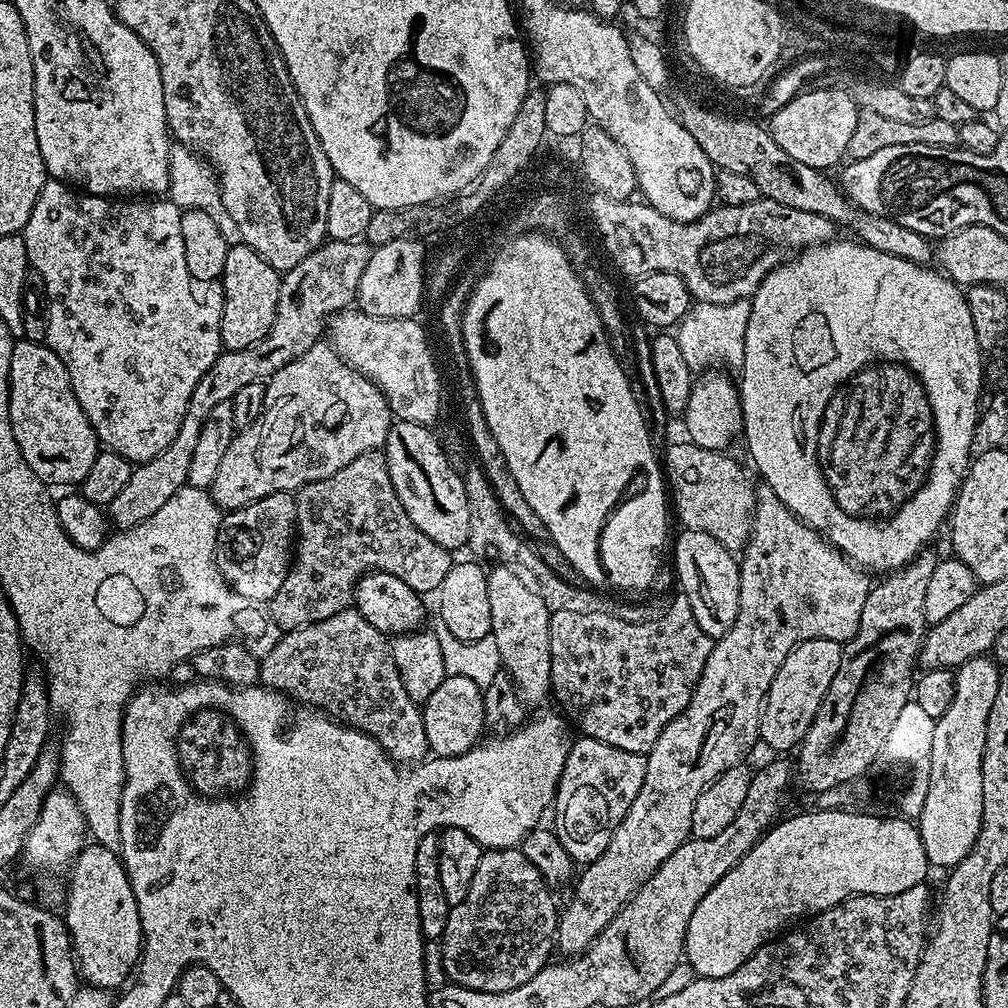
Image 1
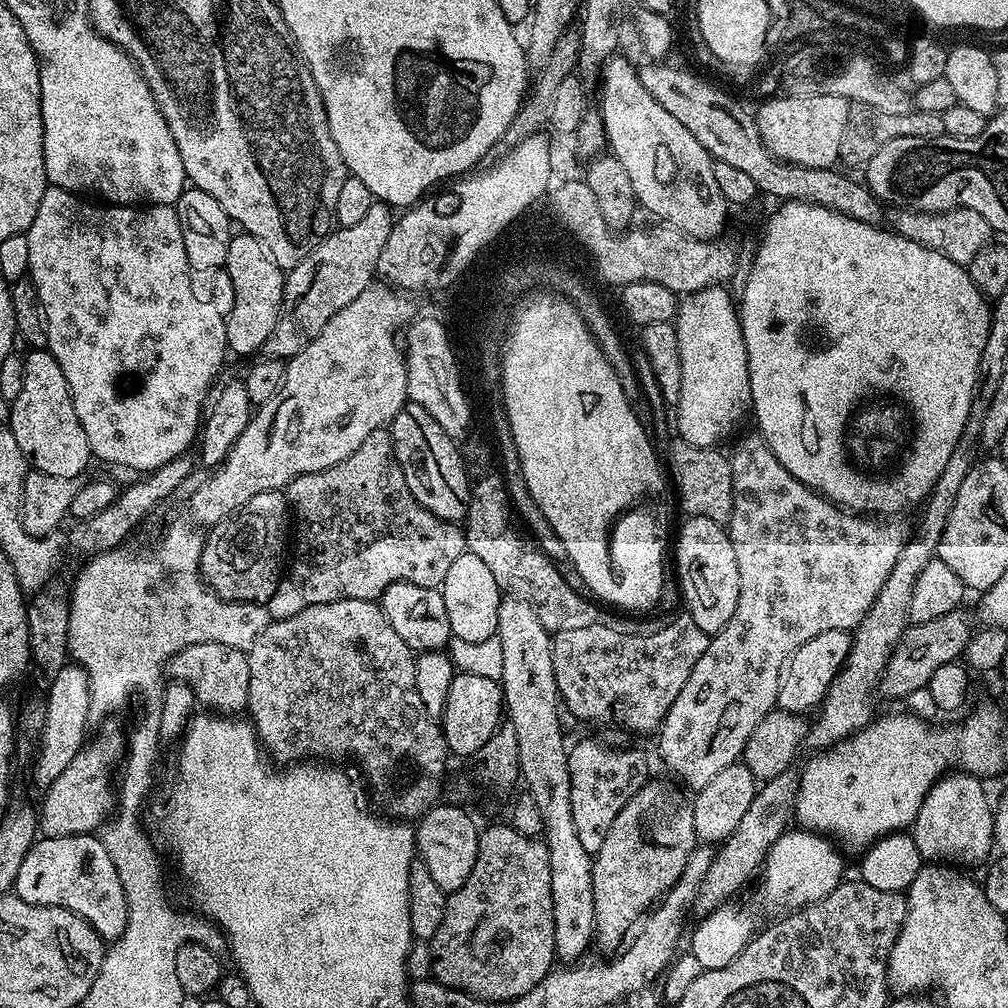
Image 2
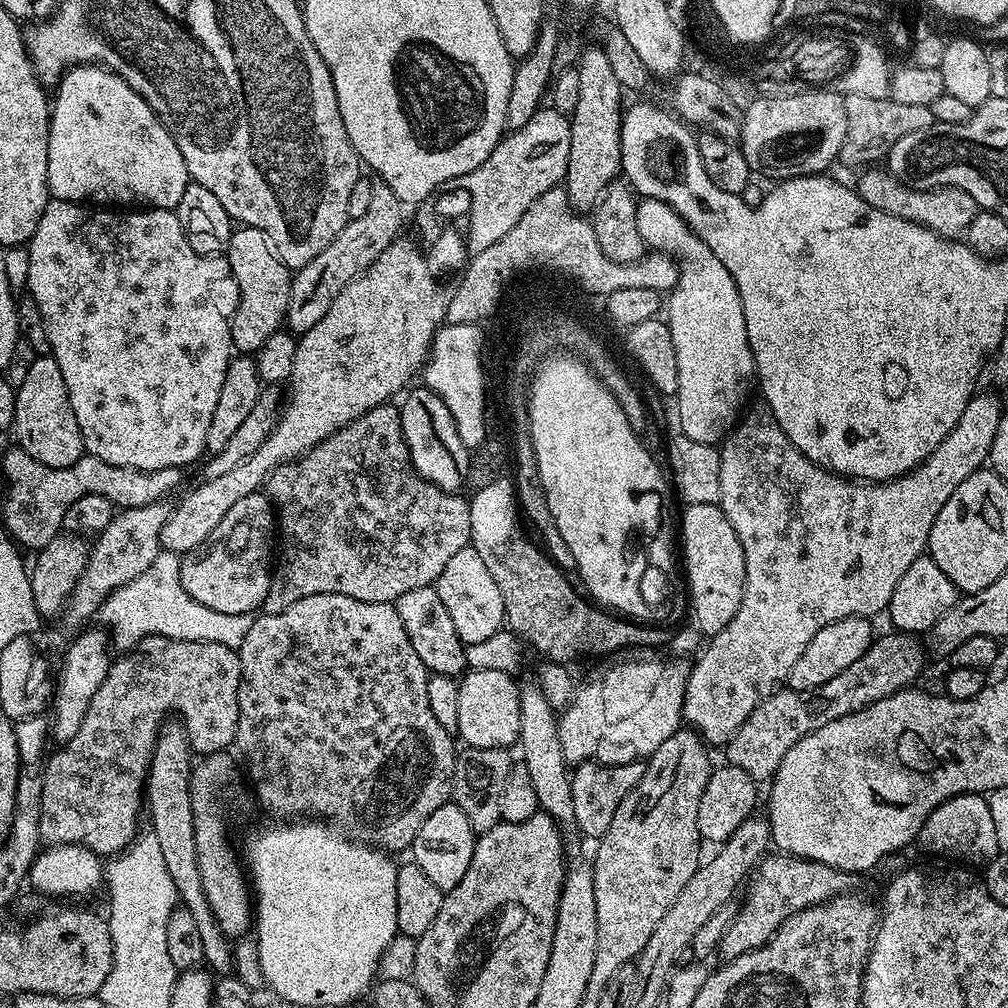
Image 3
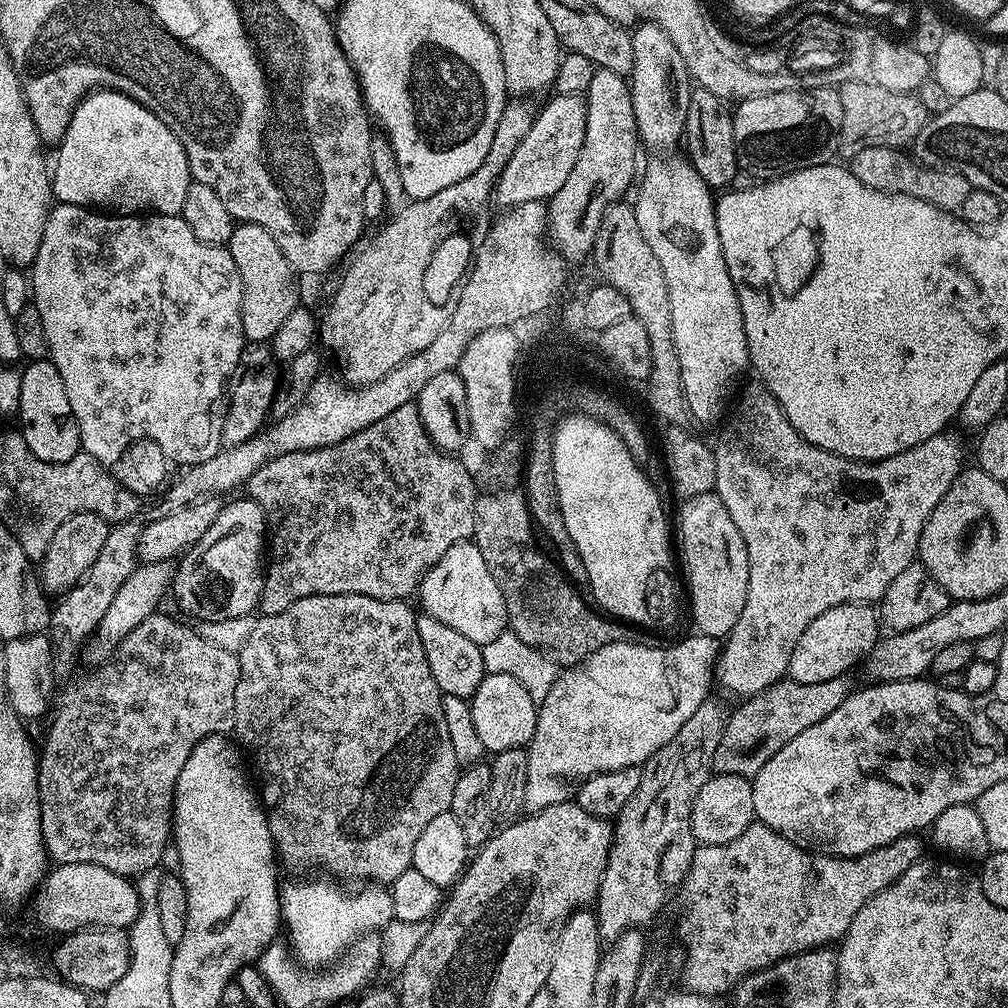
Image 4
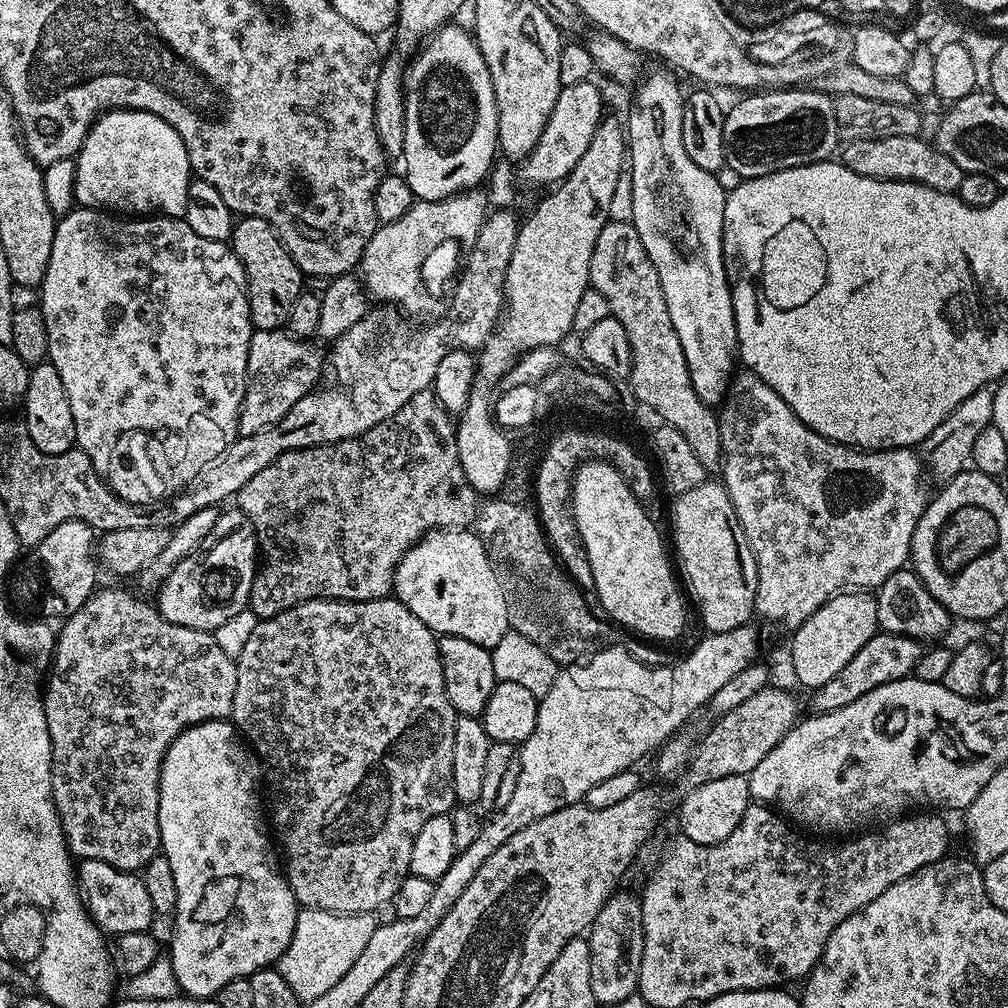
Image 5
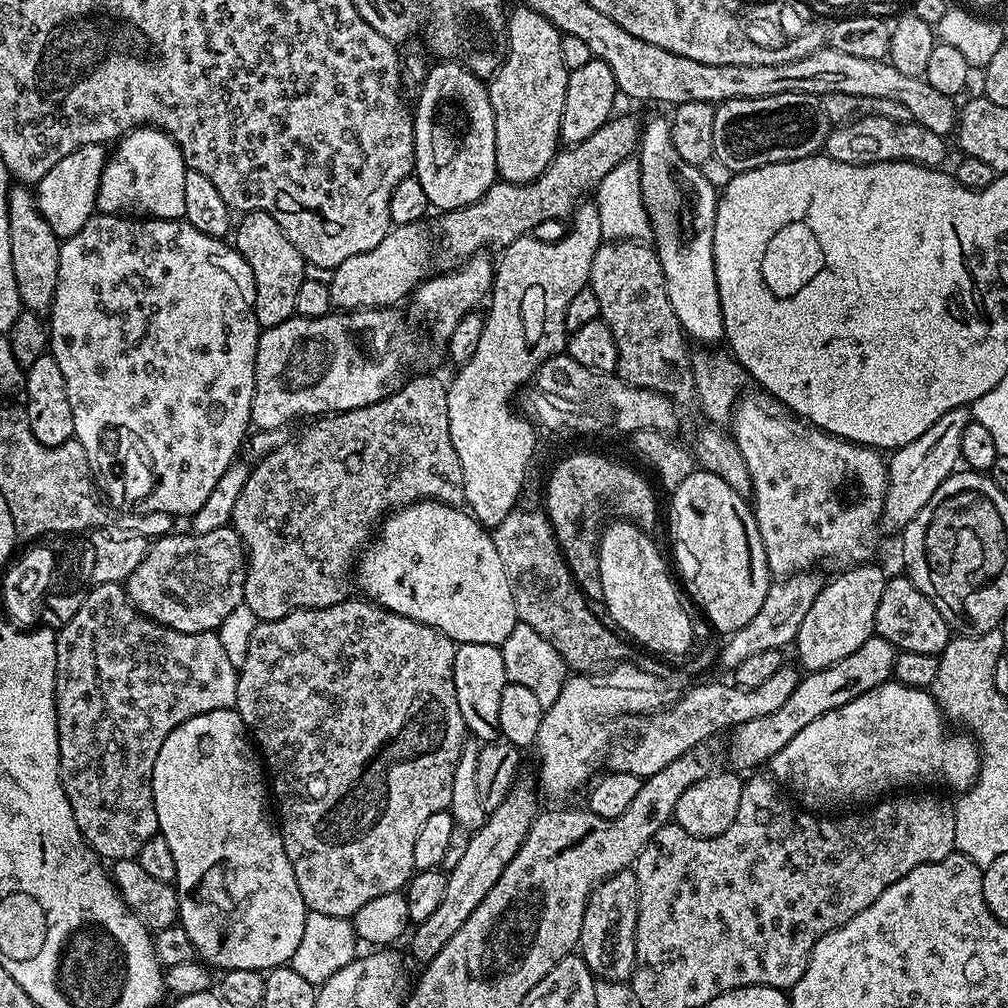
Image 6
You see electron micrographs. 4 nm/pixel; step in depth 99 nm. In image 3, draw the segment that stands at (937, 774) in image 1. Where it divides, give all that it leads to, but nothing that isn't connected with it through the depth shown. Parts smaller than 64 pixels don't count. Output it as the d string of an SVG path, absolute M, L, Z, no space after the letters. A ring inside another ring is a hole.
M980 794L955 796L942 802L942 806L938 806L926 818L918 844L932 856L945 856L948 862L963 862L968 866L987 865L1000 852L998 834L994 830L994 817L990 814L987 799Z

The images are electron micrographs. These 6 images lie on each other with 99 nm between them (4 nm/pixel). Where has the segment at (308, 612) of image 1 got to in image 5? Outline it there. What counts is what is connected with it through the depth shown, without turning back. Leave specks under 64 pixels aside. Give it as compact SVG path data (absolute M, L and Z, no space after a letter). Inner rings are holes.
M427 390L415 394L396 414L374 425L360 436L350 437L335 444L316 445L313 448L295 449L293 452L282 454L273 464L266 466L266 470L258 470L258 474L254 474L254 478L250 478L246 486L242 486L242 490L234 497L234 504L242 514L246 514L246 518L250 518L256 531L259 560L250 590L248 608L257 618L263 618L282 614L307 600L382 600L391 597L398 562L402 562L402 558L416 545L417 540L428 532L442 528L467 529L476 518L478 494L472 489L462 470L453 419L438 402L436 393Z

